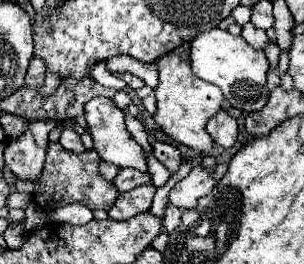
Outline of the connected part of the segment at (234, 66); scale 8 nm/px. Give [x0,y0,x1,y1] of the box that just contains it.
[191,27,271,113]

